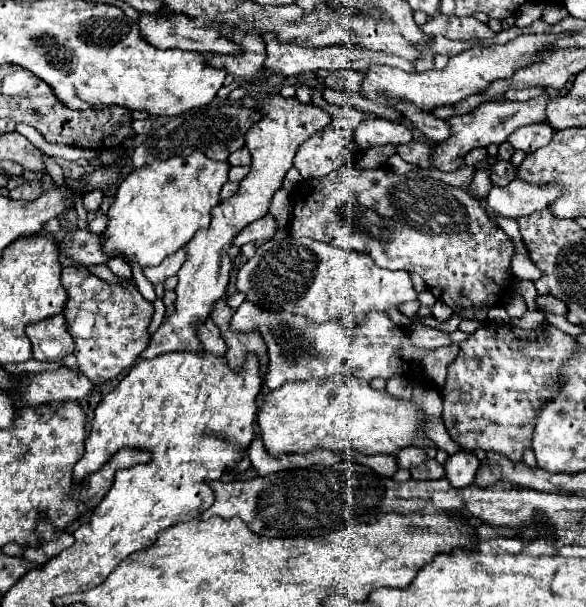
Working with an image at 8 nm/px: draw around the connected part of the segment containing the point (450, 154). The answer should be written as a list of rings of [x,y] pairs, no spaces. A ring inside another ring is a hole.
[[[544,90],[542,96],[532,98],[528,102],[508,102],[508,100],[490,100],[490,102],[482,102],[476,110],[472,110],[470,114],[464,116],[452,116],[448,120],[450,128],[452,128],[452,136],[450,140],[436,144],[436,152],[434,152],[434,166],[442,172],[456,172],[460,170],[464,164],[464,156],[466,152],[478,147],[487,147],[490,144],[500,145],[506,141],[508,136],[524,126],[524,124],[532,124],[532,122],[544,122],[546,120],[546,104],[550,102],[550,94]]]

